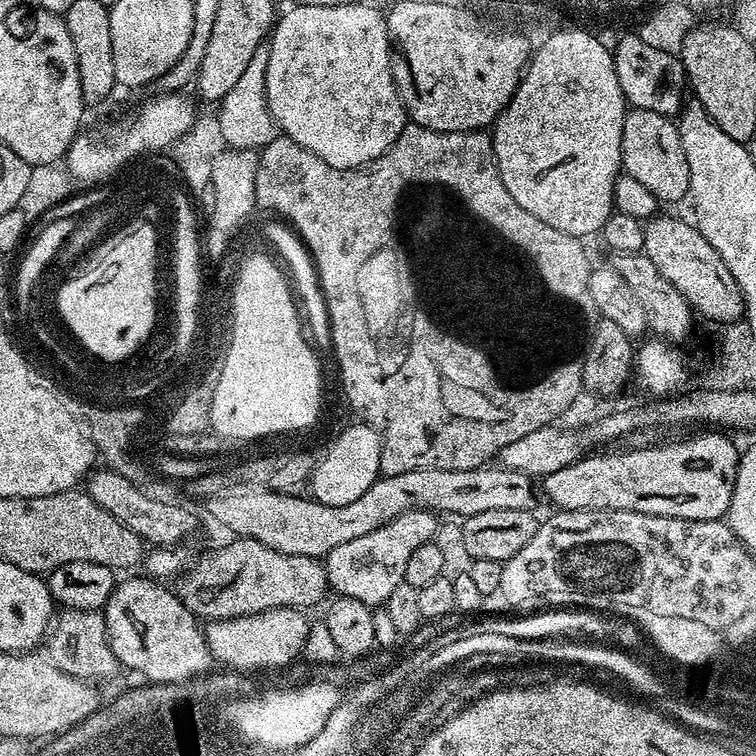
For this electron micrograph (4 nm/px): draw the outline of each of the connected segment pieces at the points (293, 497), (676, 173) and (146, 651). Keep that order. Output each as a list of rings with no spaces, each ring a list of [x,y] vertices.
[[[503,466],[453,472],[415,468],[406,470],[406,474],[381,475],[370,490],[366,490],[366,494],[361,494],[346,506],[326,506],[304,494],[247,490],[232,490],[211,497],[206,505],[209,514],[218,523],[225,524],[237,537],[257,540],[282,554],[323,558],[334,550],[334,546],[343,546],[354,538],[362,538],[362,534],[370,534],[370,530],[378,530],[378,526],[386,526],[386,522],[416,508],[437,514],[449,512],[459,518],[486,514],[486,510],[535,509],[538,488],[532,484],[535,484],[533,477]]]
[[[632,108],[625,111],[624,125],[622,126],[622,158],[620,159],[623,171],[630,178],[638,178],[650,194],[656,196],[657,201],[672,204],[675,200],[680,200],[689,195],[690,186],[690,166],[686,166],[686,153],[682,150],[682,138],[680,129],[669,117],[662,114],[654,114],[654,110],[642,110]]]
[[[141,575],[121,579],[102,609],[117,665],[125,664],[151,683],[178,683],[204,676],[214,661],[201,621],[186,610],[171,587],[163,588],[163,583]]]

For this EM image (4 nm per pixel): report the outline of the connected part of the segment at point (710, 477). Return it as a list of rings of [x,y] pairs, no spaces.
[[[700,430],[697,436],[688,436],[685,440],[672,440],[669,444],[652,444],[647,446],[628,446],[625,452],[612,452],[616,450],[602,450],[597,454],[589,454],[576,464],[566,466],[566,470],[554,470],[554,474],[543,477],[542,492],[548,495],[548,500],[557,509],[566,512],[637,512],[638,514],[654,514],[655,516],[669,516],[683,520],[719,520],[727,517],[728,507],[734,498],[734,482],[740,465],[741,449],[732,445],[732,440],[720,430]]]

